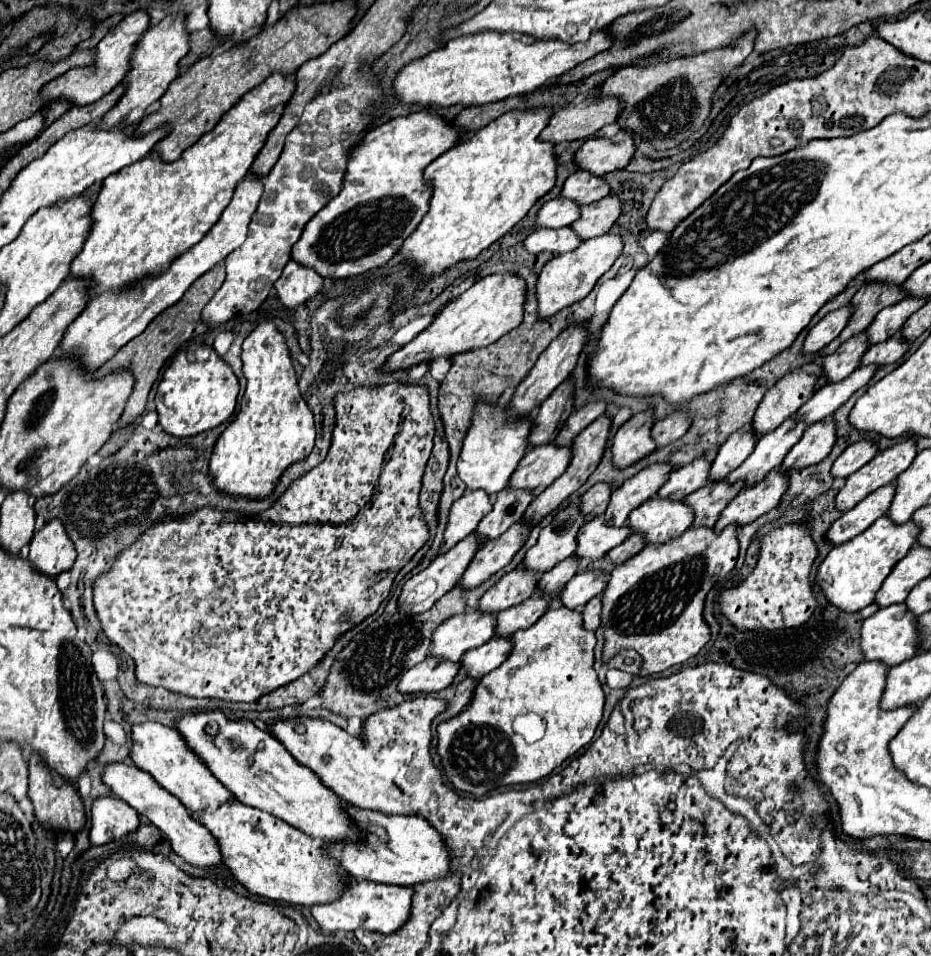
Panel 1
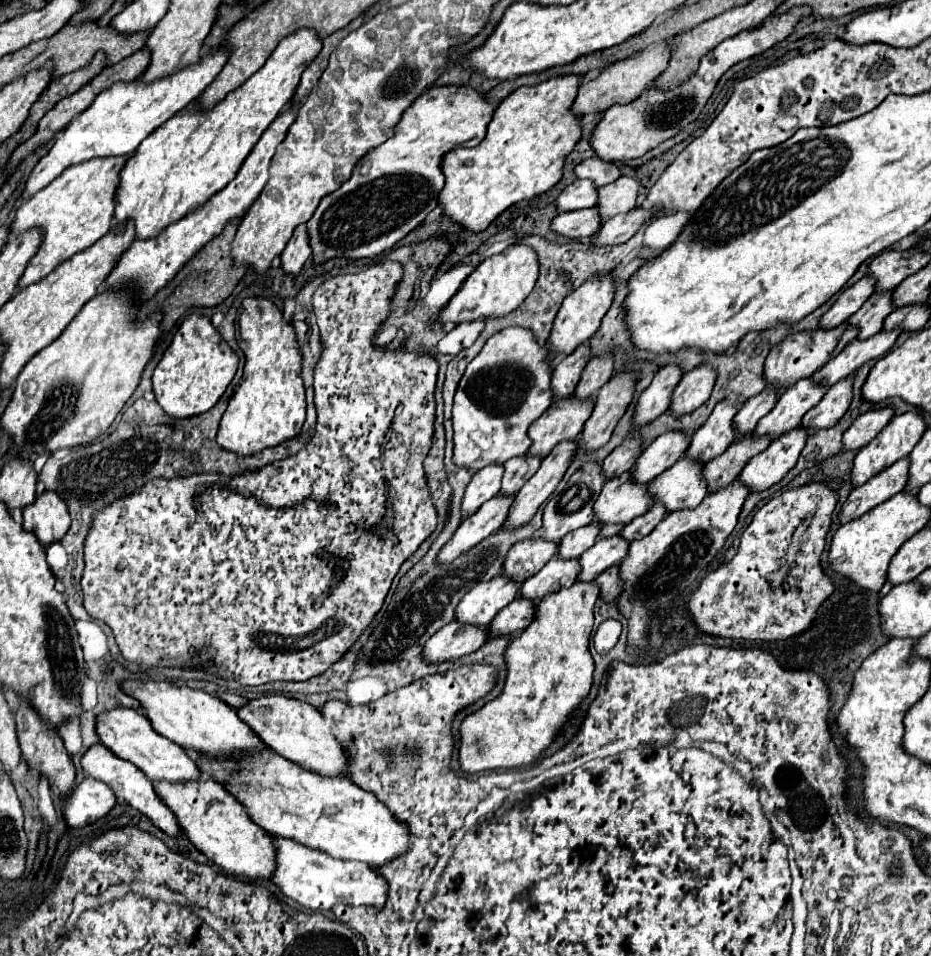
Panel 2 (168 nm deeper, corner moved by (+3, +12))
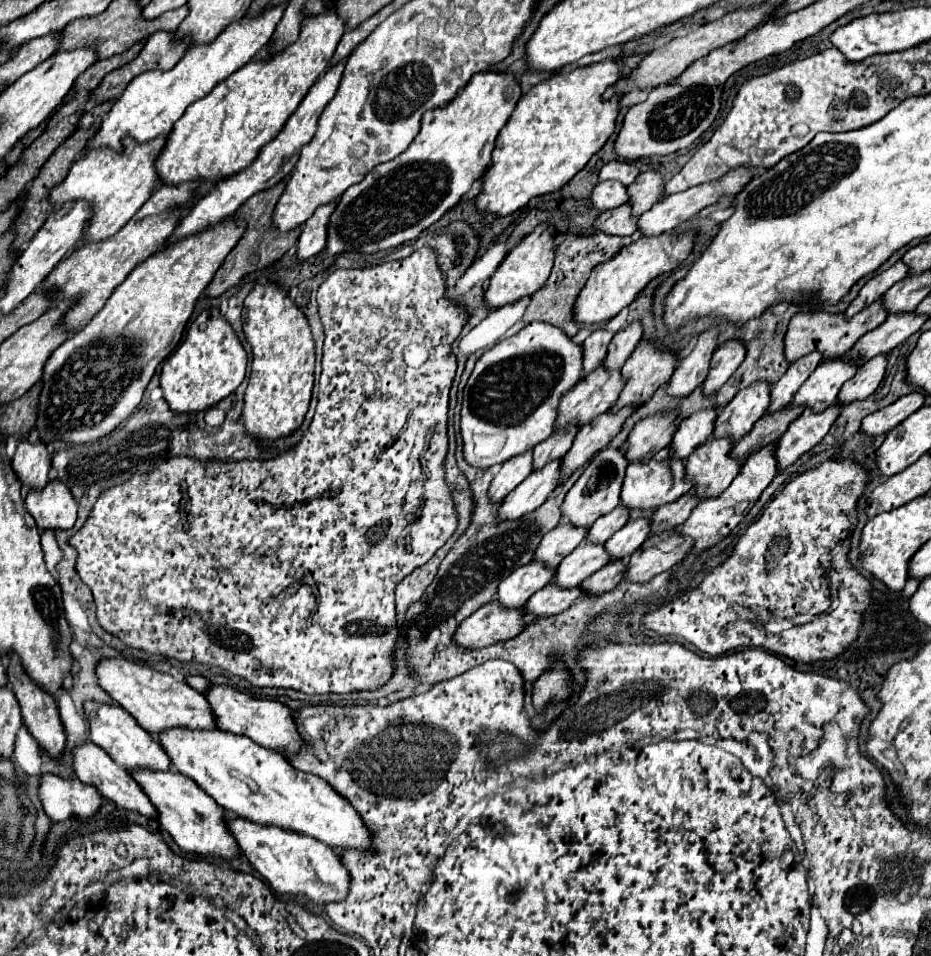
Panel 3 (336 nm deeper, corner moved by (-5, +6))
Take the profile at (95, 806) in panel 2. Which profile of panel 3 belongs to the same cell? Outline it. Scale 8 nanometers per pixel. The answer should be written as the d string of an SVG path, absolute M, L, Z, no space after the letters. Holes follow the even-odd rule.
M54 774L40 776L38 798L52 822L68 818L86 820L94 816L102 804L102 796L94 786L82 784L76 778L60 778Z

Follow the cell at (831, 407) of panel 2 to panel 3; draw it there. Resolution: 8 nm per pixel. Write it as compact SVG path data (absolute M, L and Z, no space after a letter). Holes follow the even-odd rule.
M880 354L880 356L874 356L872 360L864 362L858 368L858 372L842 386L842 390L838 394L838 402L846 406L854 400L868 398L882 382L886 366L888 366L888 354Z

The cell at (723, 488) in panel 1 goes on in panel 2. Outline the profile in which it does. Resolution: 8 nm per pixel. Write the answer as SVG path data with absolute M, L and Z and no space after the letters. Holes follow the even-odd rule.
M752 434L734 440L724 454L720 454L718 458L714 458L712 462L708 462L702 470L702 476L708 484L708 492L716 492L728 484L732 484L738 476L740 470L744 470L744 466L748 464L750 458L754 458L756 454L760 454L766 446L770 444L770 438L752 438Z

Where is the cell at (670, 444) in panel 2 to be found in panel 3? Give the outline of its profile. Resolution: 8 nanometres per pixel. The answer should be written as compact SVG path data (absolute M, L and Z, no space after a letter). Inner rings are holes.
M704 408L700 412L694 412L692 416L688 416L688 420L682 420L674 440L670 444L672 448L672 456L674 458L688 458L698 446L702 446L708 436L712 436L714 432L714 422L716 422L716 408Z

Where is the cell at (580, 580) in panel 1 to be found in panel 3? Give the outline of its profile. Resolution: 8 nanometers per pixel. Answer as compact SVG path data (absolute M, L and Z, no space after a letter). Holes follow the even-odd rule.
M638 518L638 520L630 520L624 528L620 528L608 542L606 542L606 550L610 552L612 560L618 558L628 558L630 554L634 554L642 542L650 536L650 522L648 518Z

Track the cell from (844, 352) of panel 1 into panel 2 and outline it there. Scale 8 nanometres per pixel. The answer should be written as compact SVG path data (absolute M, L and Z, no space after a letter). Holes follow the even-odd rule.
M892 292L872 294L858 312L854 312L846 324L858 328L858 340L866 340L882 330L884 318L892 312Z

